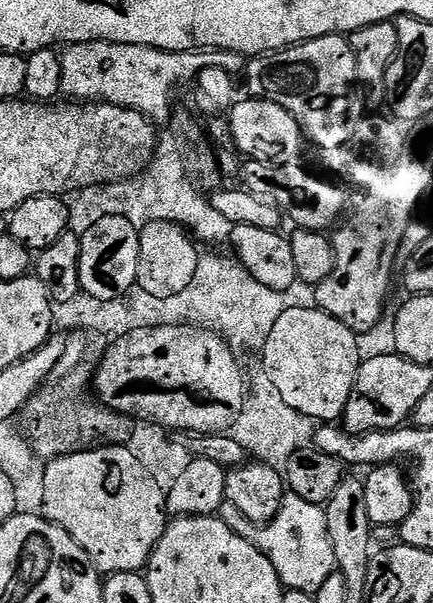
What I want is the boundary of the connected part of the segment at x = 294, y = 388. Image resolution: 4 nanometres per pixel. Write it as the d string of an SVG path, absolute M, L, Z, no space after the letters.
M321 308L314 309L290 309L276 321L272 334L268 335L266 345L260 351L264 375L268 377L275 387L275 390L284 398L284 402L307 416L315 422L338 422L346 415L348 398L354 389L354 383L358 377L358 356L359 337L344 322L332 318Z

